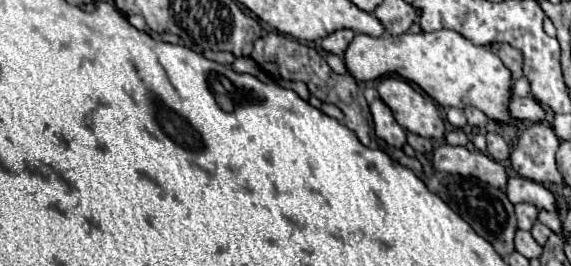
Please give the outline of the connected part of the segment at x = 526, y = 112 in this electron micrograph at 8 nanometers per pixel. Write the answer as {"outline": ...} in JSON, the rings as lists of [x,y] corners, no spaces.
{"outline":[[[533,96],[513,98],[509,104],[509,110],[517,120],[529,120],[529,122],[543,122],[547,116],[545,108]]]}

